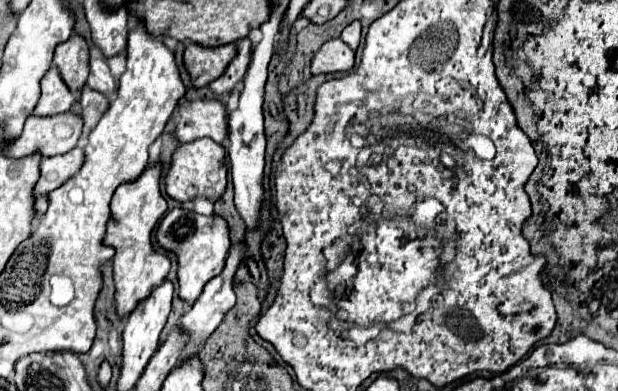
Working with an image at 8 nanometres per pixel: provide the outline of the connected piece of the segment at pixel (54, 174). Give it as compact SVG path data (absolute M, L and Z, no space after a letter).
M76 146L74 150L62 154L62 156L54 156L54 158L44 158L42 166L40 166L40 180L34 188L34 192L40 196L44 192L52 192L58 186L62 186L62 182L66 182L66 178L72 178L74 174L78 174L78 170L82 168L82 148Z

